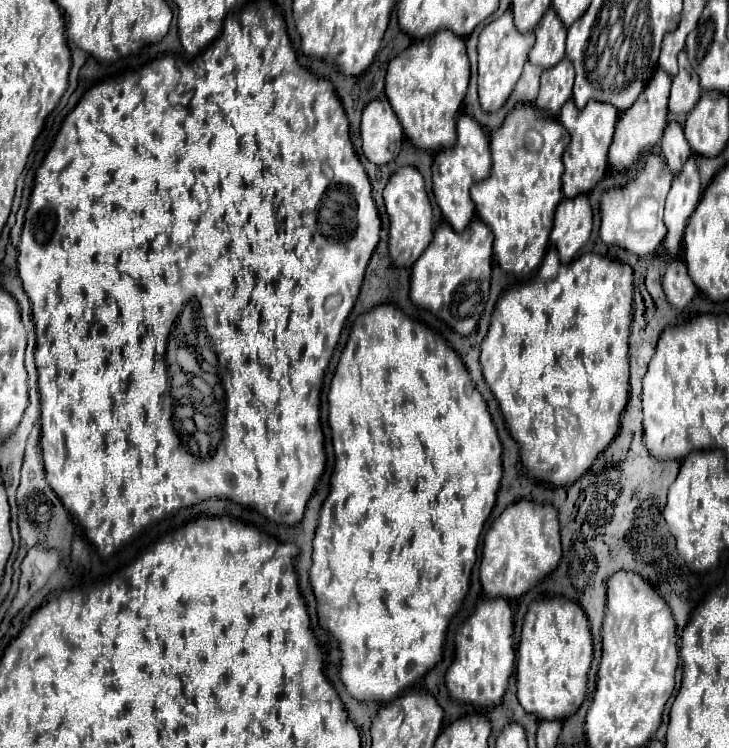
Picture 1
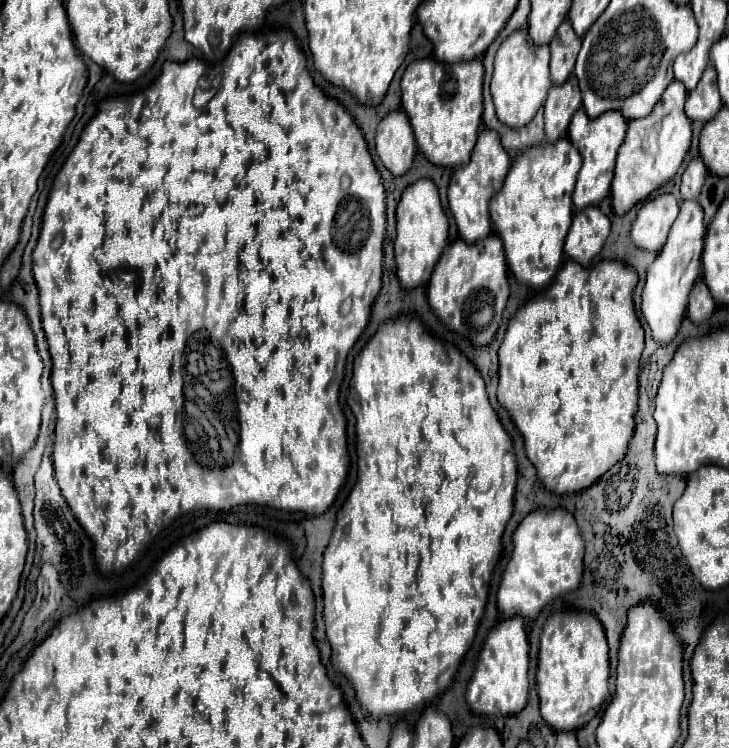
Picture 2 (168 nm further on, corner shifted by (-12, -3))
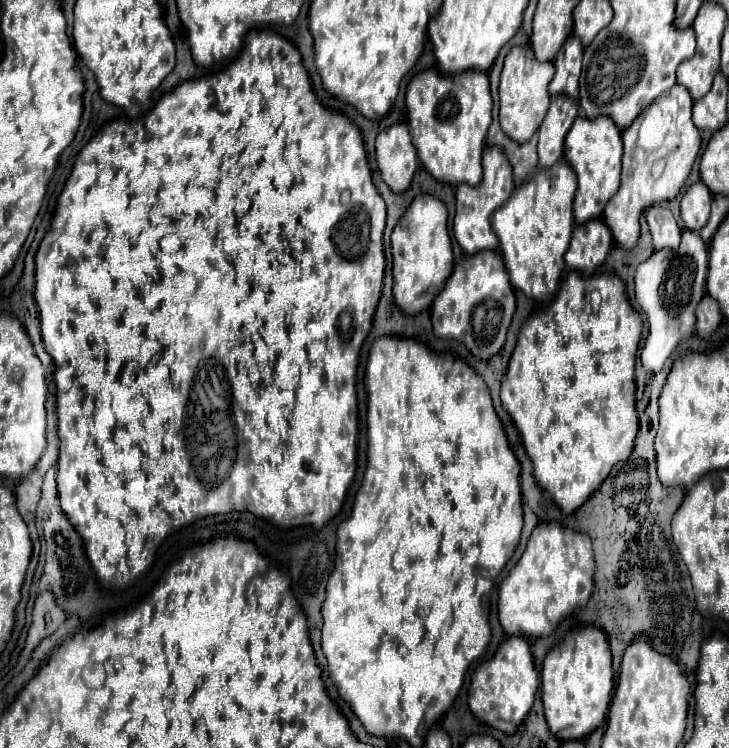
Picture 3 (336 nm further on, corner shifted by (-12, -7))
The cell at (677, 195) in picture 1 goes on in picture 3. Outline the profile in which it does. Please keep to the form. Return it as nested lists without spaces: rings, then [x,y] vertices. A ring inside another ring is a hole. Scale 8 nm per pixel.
[[[682,231],[678,249],[660,249],[636,269],[636,301],[648,317],[648,339],[640,355],[642,367],[650,373],[660,371],[676,345],[694,333],[694,309],[706,293],[708,247],[696,231]]]

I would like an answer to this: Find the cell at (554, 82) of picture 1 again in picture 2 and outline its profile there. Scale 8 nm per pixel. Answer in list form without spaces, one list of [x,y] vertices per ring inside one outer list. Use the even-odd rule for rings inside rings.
[[[570,75],[564,85],[552,85],[544,103],[544,133],[548,143],[554,143],[566,135],[570,119],[580,105],[582,97],[574,75]]]

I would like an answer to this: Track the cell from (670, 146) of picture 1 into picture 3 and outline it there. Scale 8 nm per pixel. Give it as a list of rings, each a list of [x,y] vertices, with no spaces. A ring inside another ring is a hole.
[[[698,181],[686,189],[682,203],[680,203],[680,211],[684,217],[686,229],[698,231],[700,227],[704,227],[704,223],[710,217],[710,201],[712,201],[712,193],[708,191],[708,187],[702,181]]]

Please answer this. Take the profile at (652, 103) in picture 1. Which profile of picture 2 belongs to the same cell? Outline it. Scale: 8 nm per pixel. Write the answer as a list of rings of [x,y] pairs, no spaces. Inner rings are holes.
[[[672,81],[664,91],[660,103],[644,119],[632,119],[628,123],[626,139],[618,149],[616,175],[612,183],[612,207],[614,213],[624,217],[640,199],[646,199],[658,187],[668,183],[680,169],[692,145],[692,123],[684,113],[686,89],[680,81]]]

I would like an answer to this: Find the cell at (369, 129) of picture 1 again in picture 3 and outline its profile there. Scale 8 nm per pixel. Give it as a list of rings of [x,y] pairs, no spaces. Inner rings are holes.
[[[396,123],[378,133],[376,159],[378,159],[378,167],[384,183],[394,193],[406,191],[418,165],[416,149],[412,147],[412,141],[408,135],[408,125]]]

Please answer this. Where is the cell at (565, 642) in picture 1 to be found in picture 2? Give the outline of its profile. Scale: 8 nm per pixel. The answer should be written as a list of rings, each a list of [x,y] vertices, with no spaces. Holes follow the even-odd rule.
[[[586,611],[552,613],[540,635],[536,673],[542,719],[554,731],[578,731],[600,711],[606,697],[610,699],[608,677],[608,643],[600,621]]]

